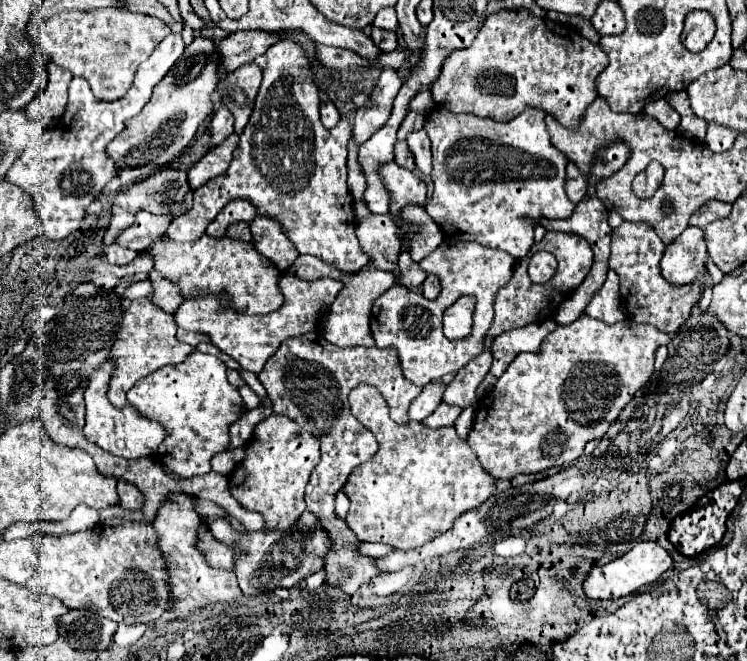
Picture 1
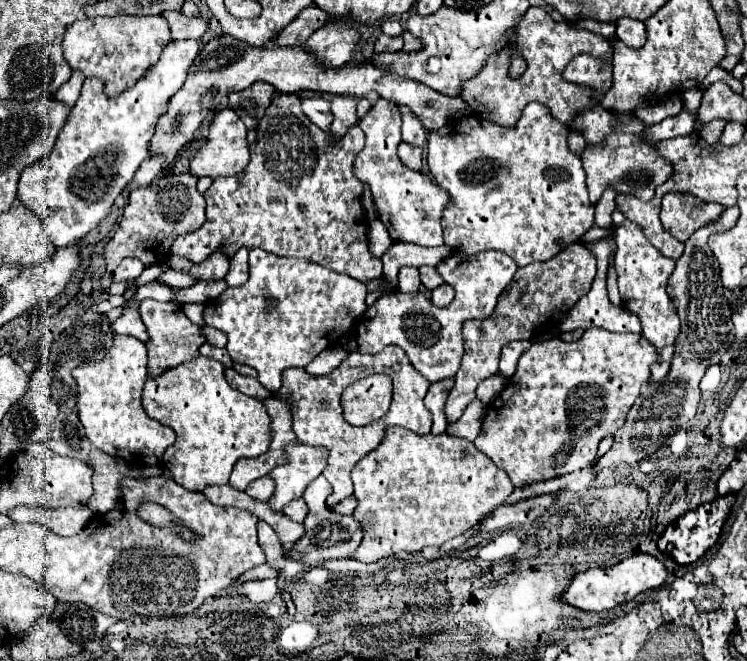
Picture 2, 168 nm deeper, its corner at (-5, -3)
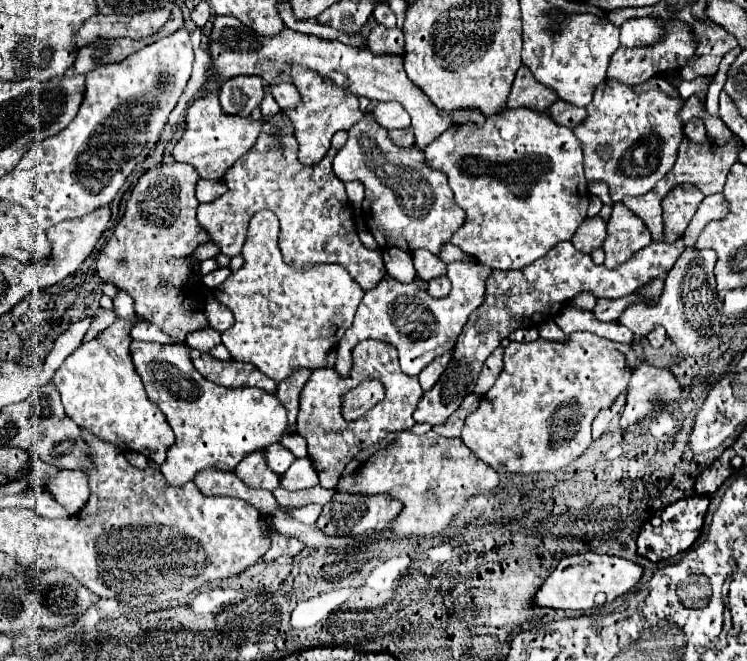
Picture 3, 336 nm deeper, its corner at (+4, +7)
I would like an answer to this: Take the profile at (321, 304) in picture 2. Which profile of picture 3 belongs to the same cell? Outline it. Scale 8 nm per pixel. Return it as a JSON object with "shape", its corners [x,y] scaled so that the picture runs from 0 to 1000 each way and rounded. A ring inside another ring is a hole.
{"shape":[[[360,318],[344,321],[323,381],[328,399],[288,436],[288,448],[315,475],[315,490],[299,502],[299,520],[309,542],[333,548],[368,578],[379,578],[395,560],[438,554],[438,539],[473,490],[486,436],[451,399],[422,402],[408,411],[387,405],[376,390],[371,363],[371,327]]]}

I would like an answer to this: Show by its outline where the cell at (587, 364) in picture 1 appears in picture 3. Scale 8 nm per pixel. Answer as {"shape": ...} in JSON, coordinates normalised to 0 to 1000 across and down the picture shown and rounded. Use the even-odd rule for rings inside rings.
{"shape":[[[770,502],[762,517],[684,517],[676,526],[673,563],[663,584],[644,602],[641,617],[628,626],[617,666],[631,678],[647,699],[660,705],[668,717],[711,717],[711,714],[743,714],[770,693],[775,693],[791,666],[791,638],[805,617],[813,617],[823,602],[839,590],[842,572],[855,551],[842,520],[818,517],[791,502]]]}

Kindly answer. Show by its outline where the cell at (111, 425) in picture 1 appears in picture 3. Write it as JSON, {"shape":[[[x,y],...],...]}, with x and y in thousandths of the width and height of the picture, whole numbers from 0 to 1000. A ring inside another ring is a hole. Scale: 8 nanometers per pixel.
{"shape":[[[170,442],[157,445],[151,472],[159,484],[122,517],[108,520],[74,563],[71,581],[82,596],[87,626],[108,648],[119,648],[127,660],[157,672],[165,684],[186,684],[207,702],[221,699],[226,675],[234,669],[218,623],[197,602],[191,578],[175,548],[173,496],[178,496],[178,454]]]}

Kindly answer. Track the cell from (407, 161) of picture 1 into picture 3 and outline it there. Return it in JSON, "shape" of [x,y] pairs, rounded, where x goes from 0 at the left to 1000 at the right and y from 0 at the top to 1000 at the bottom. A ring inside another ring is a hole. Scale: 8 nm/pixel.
{"shape":[[[542,194],[542,197],[523,197],[521,206],[523,206],[523,212],[526,212],[529,218],[545,221],[545,224],[556,218],[556,206],[553,206],[553,197],[550,197],[550,194]]]}

